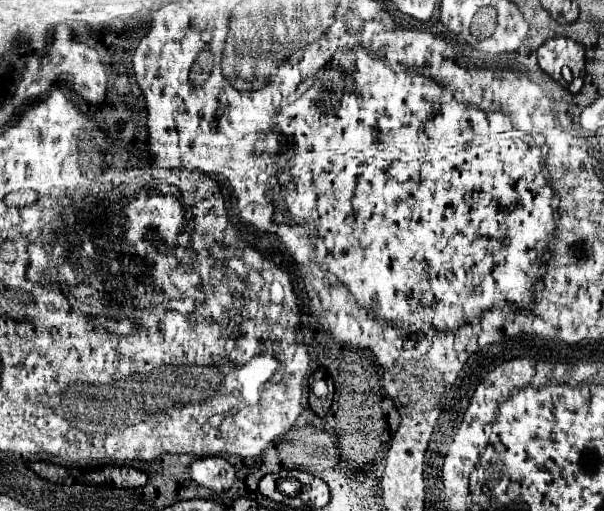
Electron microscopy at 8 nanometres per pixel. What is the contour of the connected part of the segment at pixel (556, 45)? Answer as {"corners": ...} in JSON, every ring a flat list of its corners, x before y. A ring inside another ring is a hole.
{"corners":[[551,37,539,49,539,67,551,75,561,85,569,87,569,91,577,93,585,81,585,47,569,37],[563,69,571,71,571,79,567,81]]}

